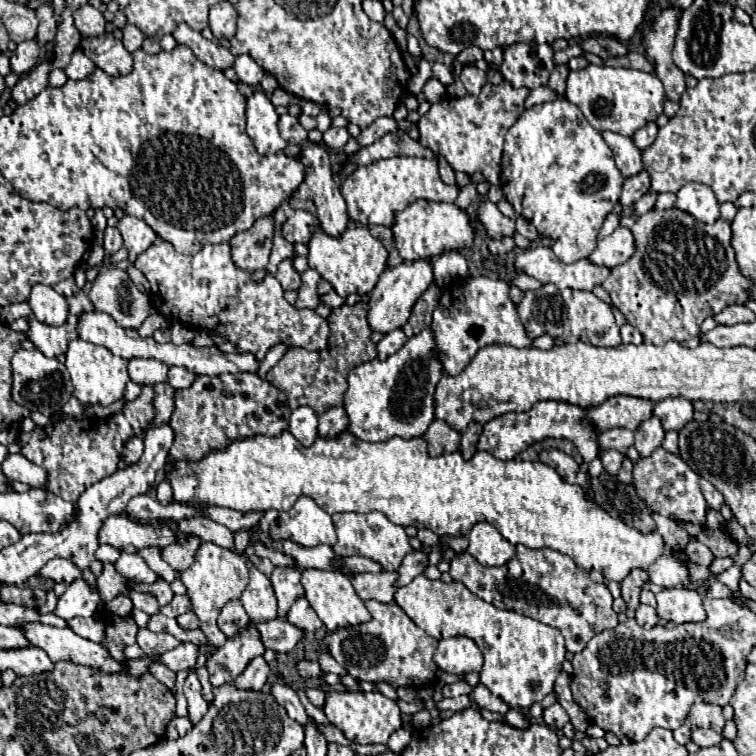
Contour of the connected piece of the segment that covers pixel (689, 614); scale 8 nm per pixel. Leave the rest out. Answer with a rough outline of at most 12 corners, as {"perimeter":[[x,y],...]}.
{"perimeter":[[686,588],[656,594],[656,612],[676,624],[706,618],[702,596]]}

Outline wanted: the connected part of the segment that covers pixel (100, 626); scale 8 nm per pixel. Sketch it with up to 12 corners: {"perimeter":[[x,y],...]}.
{"perimeter":[[72,618],[68,628],[92,642],[104,638],[98,618]]}

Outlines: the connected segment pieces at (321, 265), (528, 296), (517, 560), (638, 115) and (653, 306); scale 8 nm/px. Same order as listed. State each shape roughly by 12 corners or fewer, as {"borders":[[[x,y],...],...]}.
{"borders":[[[366,226],[312,232],[310,268],[342,298],[370,294],[388,252]],[[528,290],[518,316],[532,338],[620,346],[620,328],[592,292]],[[530,550],[450,576],[500,610],[558,628],[566,650],[618,624],[606,584]],[[588,64],[566,98],[598,130],[632,136],[666,102],[656,74]],[[622,216],[634,256],[602,288],[644,342],[746,304],[726,220]]]}

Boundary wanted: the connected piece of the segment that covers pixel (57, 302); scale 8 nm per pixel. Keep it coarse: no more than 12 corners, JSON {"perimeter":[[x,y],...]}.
{"perimeter":[[32,286],[32,316],[48,326],[62,326],[66,298],[52,286]]}

